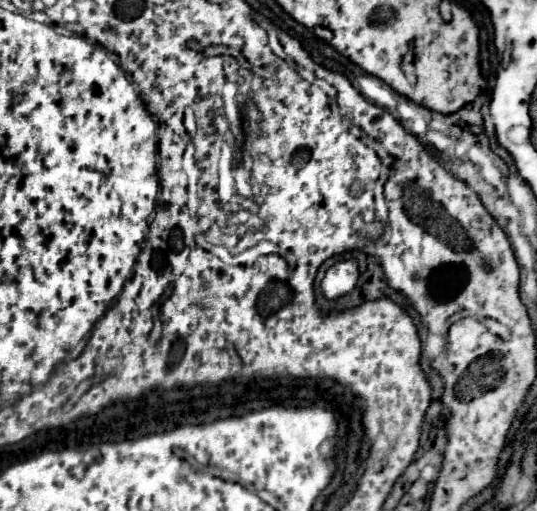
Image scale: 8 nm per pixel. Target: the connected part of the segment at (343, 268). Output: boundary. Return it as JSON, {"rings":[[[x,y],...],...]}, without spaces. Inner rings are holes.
{"rings":[[[354,259],[342,261],[334,267],[330,267],[322,279],[322,295],[328,301],[334,301],[342,295],[348,295],[358,281],[358,263]]]}

